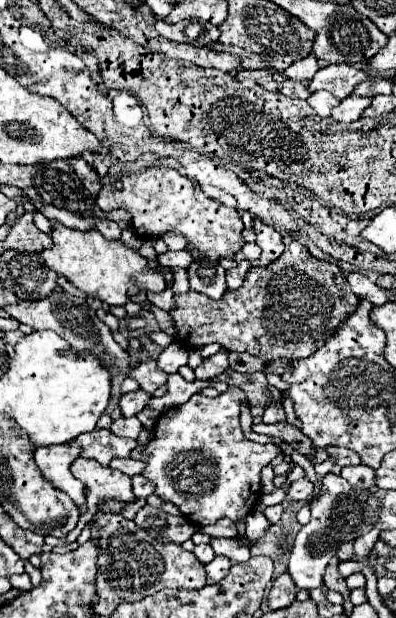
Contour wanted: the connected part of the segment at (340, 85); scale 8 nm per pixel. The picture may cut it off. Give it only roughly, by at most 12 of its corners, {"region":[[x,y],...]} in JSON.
{"region":[[330,64],[310,80],[310,92],[328,90],[338,100],[368,74],[346,64]]}

